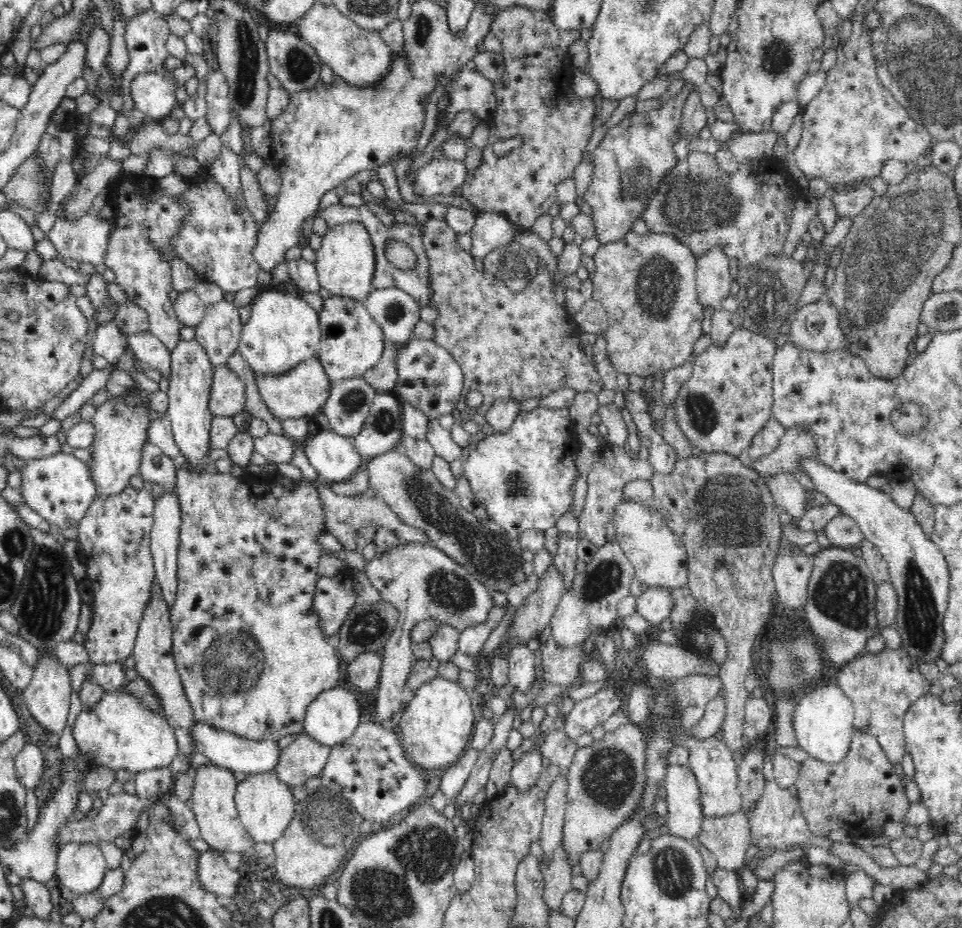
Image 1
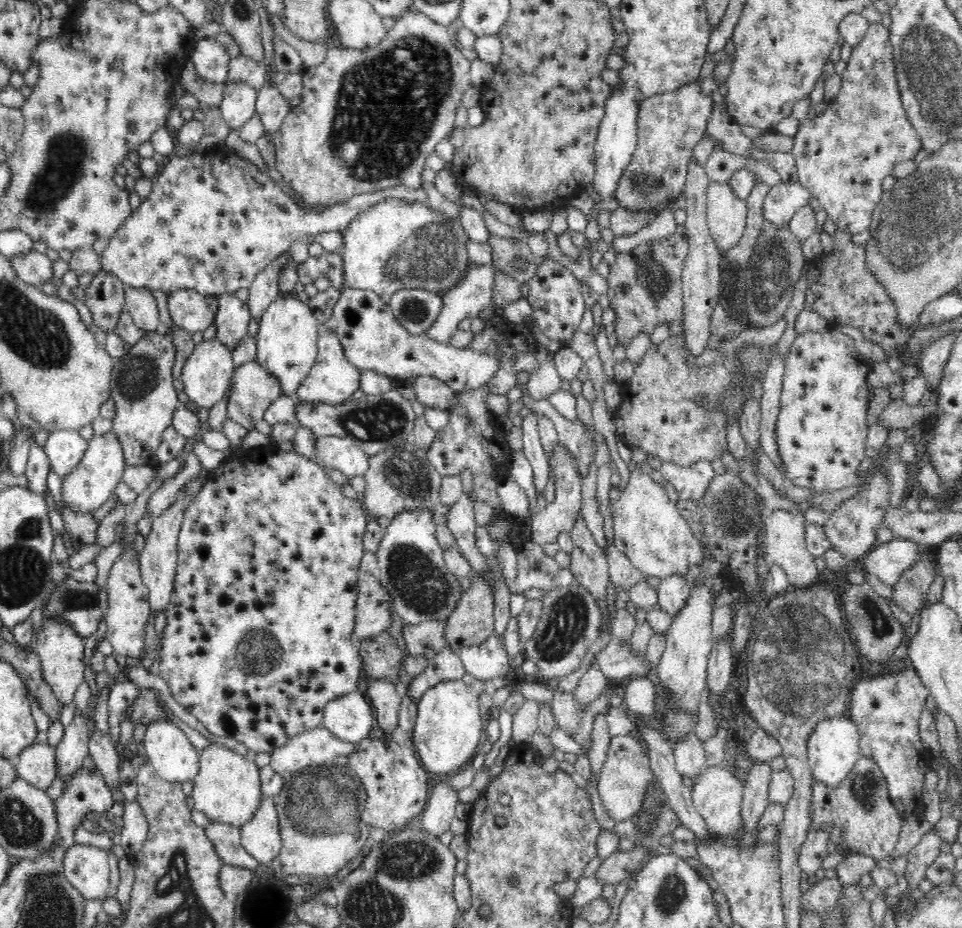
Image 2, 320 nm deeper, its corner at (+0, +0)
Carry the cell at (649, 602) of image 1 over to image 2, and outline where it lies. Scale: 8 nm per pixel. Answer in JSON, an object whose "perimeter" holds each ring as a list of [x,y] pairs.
{"perimeter":[[[673,574],[661,579],[656,591],[659,608],[670,617],[676,617],[676,614],[686,606],[691,588],[684,575]]]}

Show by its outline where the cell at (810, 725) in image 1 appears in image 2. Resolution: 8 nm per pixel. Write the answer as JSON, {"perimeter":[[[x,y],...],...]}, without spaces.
{"perimeter":[[[846,714],[821,719],[808,734],[808,760],[815,781],[838,786],[850,774],[856,761],[862,756],[859,749],[860,735],[856,724]]]}

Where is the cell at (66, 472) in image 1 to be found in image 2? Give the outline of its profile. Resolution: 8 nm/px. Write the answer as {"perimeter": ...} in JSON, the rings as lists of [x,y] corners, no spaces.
{"perimeter":[[[108,431],[105,434],[94,435],[87,442],[87,449],[81,462],[73,468],[70,475],[62,479],[61,500],[64,506],[69,506],[73,511],[85,512],[95,511],[114,493],[118,482],[123,480],[126,462],[122,445],[116,438],[116,433]]]}

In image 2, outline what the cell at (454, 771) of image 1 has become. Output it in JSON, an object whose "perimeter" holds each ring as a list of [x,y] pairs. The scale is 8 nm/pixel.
{"perimeter":[[[438,783],[429,794],[426,809],[416,819],[415,825],[422,833],[438,839],[449,830],[451,821],[455,818],[456,806],[459,803],[458,793],[451,784]]]}

